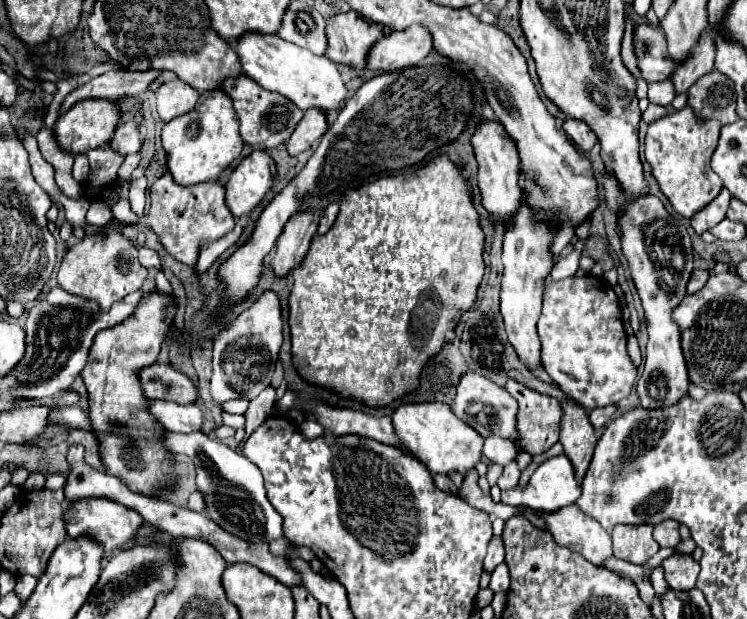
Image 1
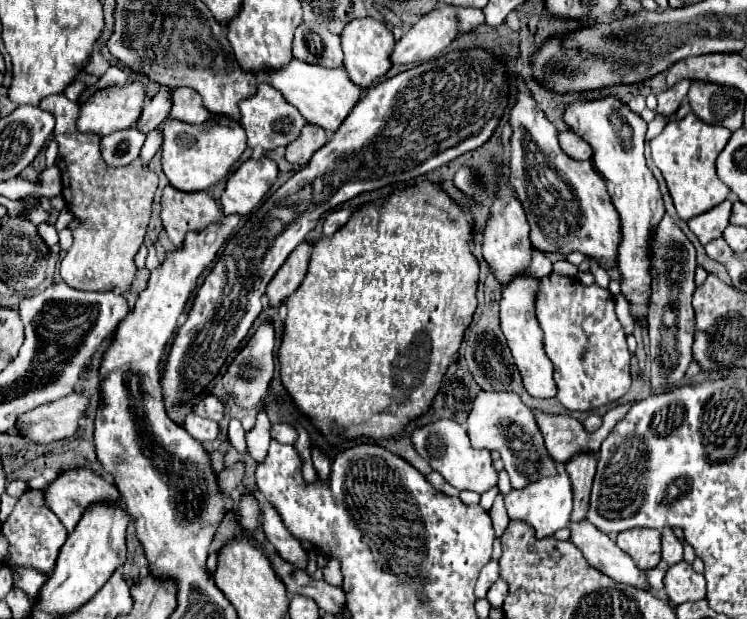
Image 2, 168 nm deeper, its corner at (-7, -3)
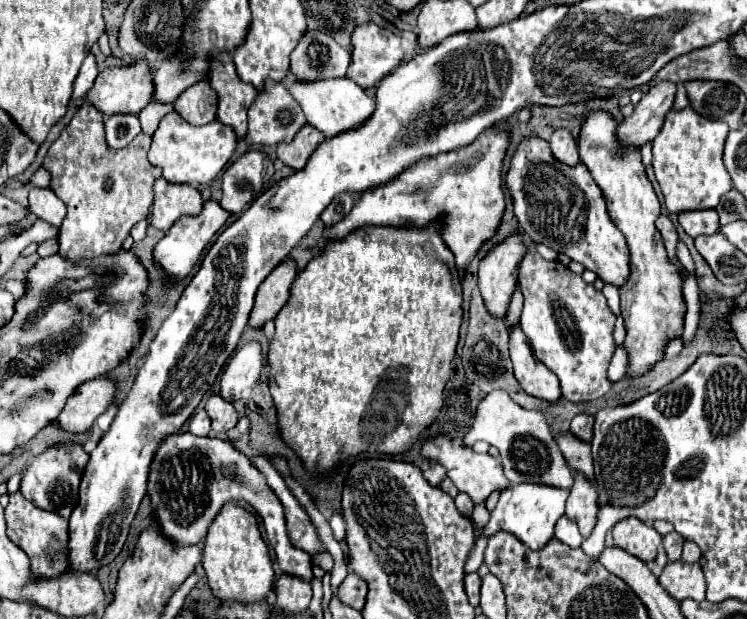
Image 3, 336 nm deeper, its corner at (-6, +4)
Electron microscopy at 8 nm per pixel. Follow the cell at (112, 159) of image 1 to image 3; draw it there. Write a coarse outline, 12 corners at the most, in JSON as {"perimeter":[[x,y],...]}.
{"perimeter":[[135,114],[105,116],[111,148],[125,148],[141,132]]}

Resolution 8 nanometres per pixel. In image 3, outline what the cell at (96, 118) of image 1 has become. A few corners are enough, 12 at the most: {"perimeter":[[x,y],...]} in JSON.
{"perimeter":[[147,60],[99,72],[87,100],[139,114],[155,94]]}

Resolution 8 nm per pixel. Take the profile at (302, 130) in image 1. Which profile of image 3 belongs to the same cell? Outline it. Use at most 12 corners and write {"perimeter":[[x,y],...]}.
{"perimeter":[[307,124],[289,144],[277,144],[277,158],[303,170],[323,140]]}

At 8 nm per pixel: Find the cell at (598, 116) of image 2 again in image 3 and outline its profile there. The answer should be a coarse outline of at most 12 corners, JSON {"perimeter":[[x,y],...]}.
{"perimeter":[[607,112],[581,126],[579,156],[627,238],[619,294],[625,376],[681,338],[683,280],[655,228],[641,154],[613,160]]}

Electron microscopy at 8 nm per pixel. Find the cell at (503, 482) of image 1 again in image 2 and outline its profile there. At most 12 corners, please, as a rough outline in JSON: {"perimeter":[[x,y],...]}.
{"perimeter":[[480,391],[468,415],[474,449],[500,451],[514,489],[554,475],[532,409]]}

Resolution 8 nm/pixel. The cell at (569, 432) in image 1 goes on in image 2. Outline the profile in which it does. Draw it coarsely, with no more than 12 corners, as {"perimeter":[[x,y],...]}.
{"perimeter":[[576,453],[566,463],[574,487],[572,521],[586,517],[596,455]]}

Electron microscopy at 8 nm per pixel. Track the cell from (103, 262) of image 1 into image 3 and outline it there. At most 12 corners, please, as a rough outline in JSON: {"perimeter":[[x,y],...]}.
{"perimeter":[[77,110],[43,160],[61,256],[117,252],[147,218],[151,136],[113,150]]}

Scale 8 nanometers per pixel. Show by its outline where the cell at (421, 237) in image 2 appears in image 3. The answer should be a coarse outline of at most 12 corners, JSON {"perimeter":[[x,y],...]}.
{"perimeter":[[439,224],[363,226],[269,342],[307,472],[405,454],[443,406],[461,276]]}

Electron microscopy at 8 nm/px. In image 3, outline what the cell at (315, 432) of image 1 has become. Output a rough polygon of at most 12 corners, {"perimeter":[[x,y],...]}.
{"perimeter":[[335,512],[329,520],[333,536],[345,546],[343,516]]}

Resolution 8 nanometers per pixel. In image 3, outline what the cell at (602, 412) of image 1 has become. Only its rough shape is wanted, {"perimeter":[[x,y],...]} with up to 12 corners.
{"perimeter":[[577,414],[569,432],[589,442],[593,436],[593,416]]}

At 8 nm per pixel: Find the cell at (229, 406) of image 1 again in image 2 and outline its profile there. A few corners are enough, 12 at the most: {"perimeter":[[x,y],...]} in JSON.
{"perimeter":[[186,415],[184,427],[196,441],[214,441],[220,427],[212,419]]}

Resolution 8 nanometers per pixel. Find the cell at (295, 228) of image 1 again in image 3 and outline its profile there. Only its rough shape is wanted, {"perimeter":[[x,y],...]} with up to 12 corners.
{"perimeter":[[285,260],[261,282],[247,322],[263,328],[289,298],[295,264]]}

